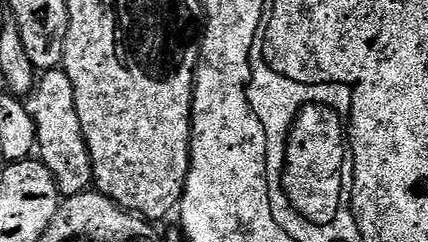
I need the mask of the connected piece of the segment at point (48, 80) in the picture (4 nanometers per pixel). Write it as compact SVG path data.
M47 69L42 72L33 91L35 97L35 142L37 155L40 155L42 166L47 168L51 178L59 187L63 197L82 195L92 186L91 154L81 129L81 121L77 117L75 90L69 81L66 71Z

